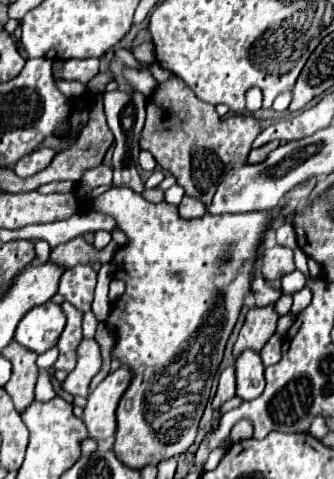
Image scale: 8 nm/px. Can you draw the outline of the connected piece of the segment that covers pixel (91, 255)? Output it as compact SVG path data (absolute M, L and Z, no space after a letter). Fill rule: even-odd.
M74 237L62 245L58 245L52 253L50 253L50 261L54 261L56 265L64 267L64 269L72 269L76 265L94 265L96 261L110 263L114 251L118 249L116 241L110 241L104 249L96 249L94 245L86 243L84 237Z

